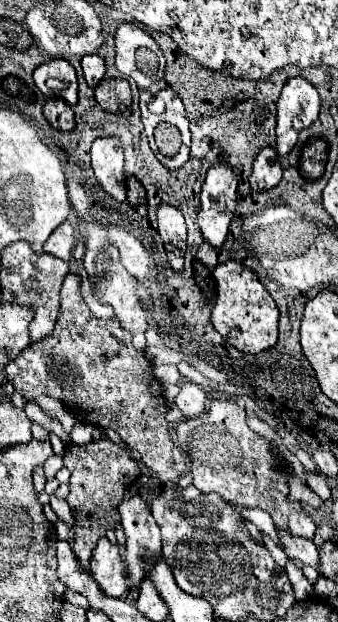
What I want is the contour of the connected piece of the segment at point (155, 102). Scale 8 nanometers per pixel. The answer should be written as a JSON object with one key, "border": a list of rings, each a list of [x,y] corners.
{"border":[[[164,88],[158,94],[142,92],[140,94],[140,110],[142,110],[142,122],[144,122],[144,130],[148,134],[150,144],[154,142],[156,126],[162,122],[170,122],[180,130],[180,134],[182,134],[180,152],[174,158],[166,158],[158,152],[158,160],[162,162],[162,166],[166,166],[170,170],[178,170],[190,156],[190,130],[188,130],[188,118],[184,114],[182,100],[170,88]]]}

